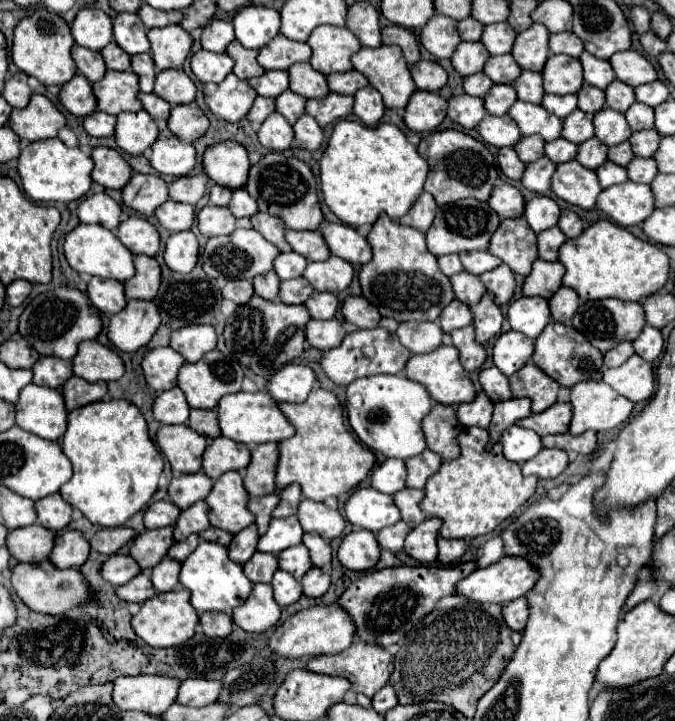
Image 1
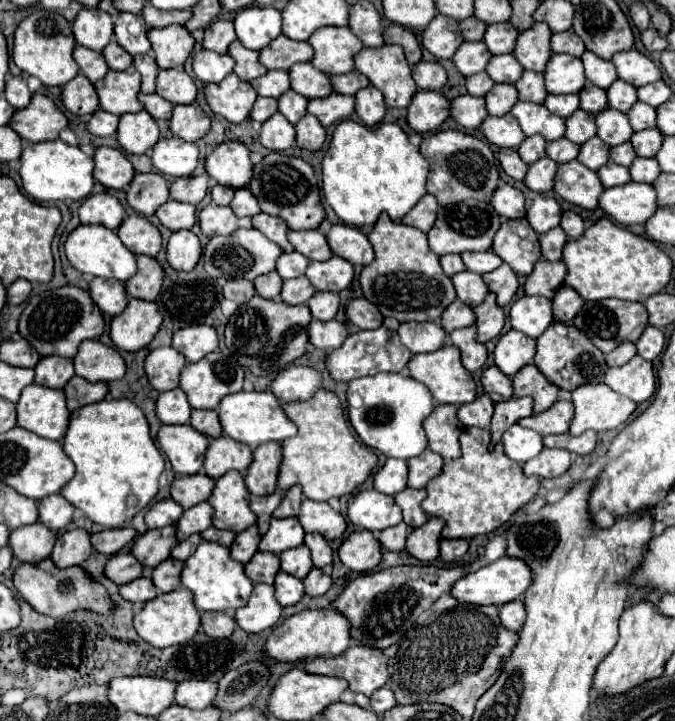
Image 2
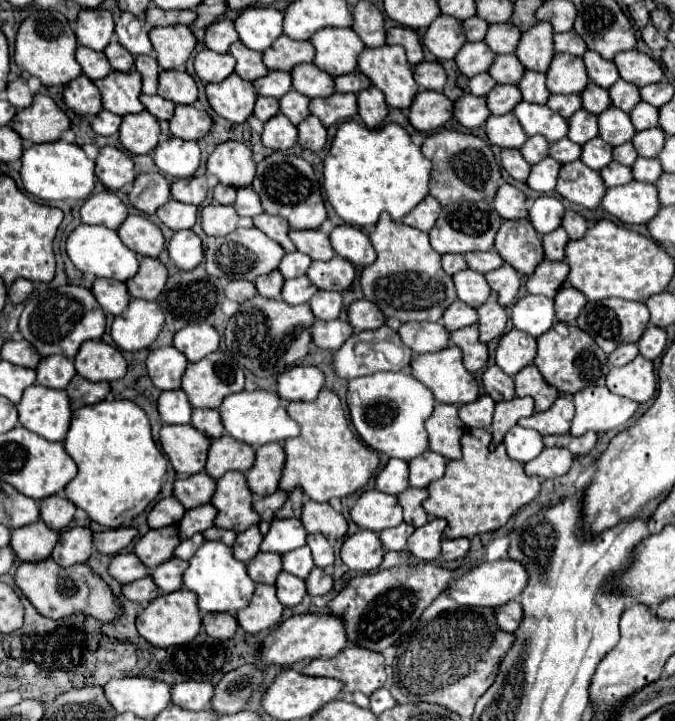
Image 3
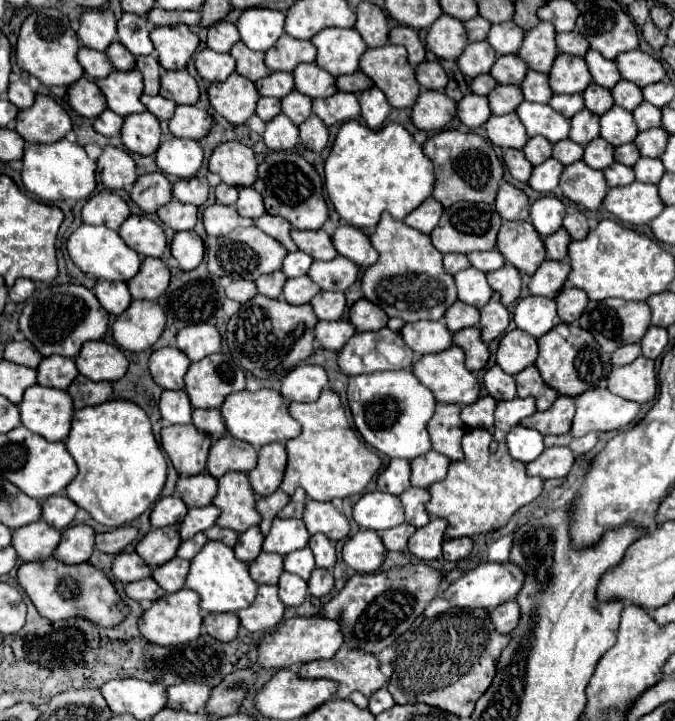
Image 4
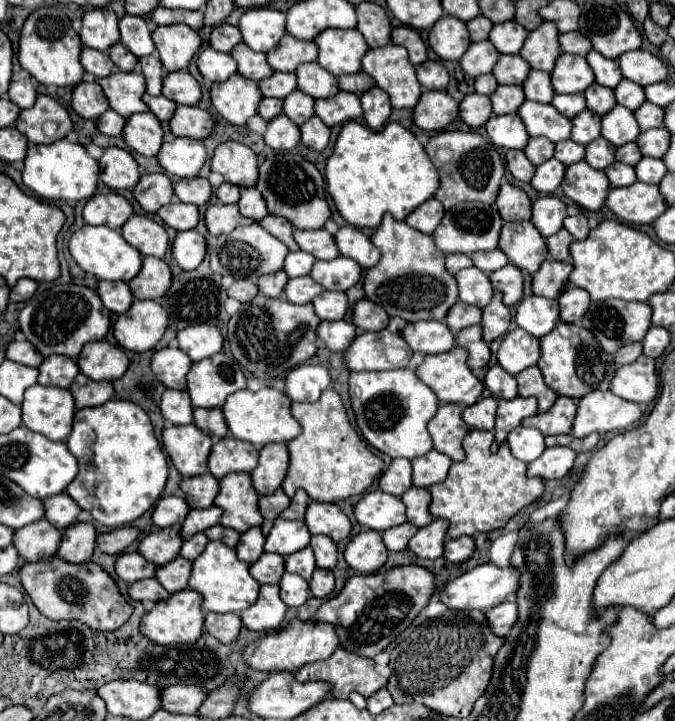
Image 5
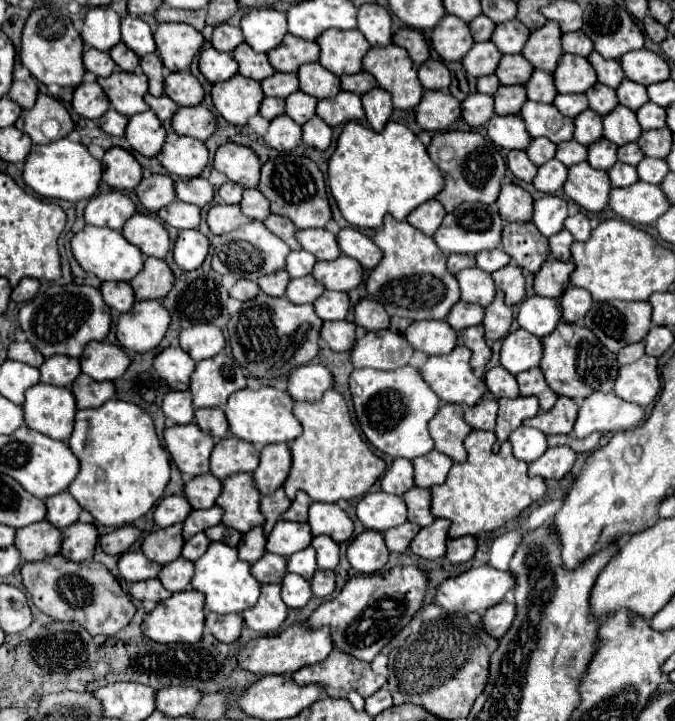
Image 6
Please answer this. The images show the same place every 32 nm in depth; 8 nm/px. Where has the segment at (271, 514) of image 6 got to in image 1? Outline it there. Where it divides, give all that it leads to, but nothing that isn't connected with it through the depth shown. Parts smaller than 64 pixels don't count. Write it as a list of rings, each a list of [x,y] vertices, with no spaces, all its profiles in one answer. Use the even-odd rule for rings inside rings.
[[[276,492],[268,494],[268,496],[260,496],[260,498],[250,498],[248,508],[256,516],[256,526],[258,526],[260,536],[268,530],[268,522],[272,518],[272,510],[276,508],[278,502],[280,502],[280,496]]]

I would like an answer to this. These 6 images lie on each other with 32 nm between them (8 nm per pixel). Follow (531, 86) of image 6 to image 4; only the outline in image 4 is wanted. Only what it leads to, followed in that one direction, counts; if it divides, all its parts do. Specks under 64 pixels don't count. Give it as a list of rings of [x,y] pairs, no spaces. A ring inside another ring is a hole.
[[[528,70],[524,82],[520,84],[524,98],[530,102],[540,102],[540,104],[548,104],[552,98],[552,90],[548,84],[548,74],[536,72],[536,70]]]

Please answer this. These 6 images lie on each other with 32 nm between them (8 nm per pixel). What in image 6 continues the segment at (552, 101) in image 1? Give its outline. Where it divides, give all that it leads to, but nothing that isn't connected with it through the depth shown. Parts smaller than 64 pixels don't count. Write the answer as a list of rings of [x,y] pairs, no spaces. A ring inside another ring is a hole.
[[[558,94],[554,106],[568,118],[576,118],[580,112],[588,108],[586,94]]]

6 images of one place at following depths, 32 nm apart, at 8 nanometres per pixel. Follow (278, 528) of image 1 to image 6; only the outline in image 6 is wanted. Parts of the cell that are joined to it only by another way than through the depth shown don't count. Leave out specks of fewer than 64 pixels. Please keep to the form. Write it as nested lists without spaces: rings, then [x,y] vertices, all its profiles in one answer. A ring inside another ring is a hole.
[[[278,520],[276,528],[268,536],[266,550],[280,556],[292,556],[294,552],[308,548],[312,538],[314,536],[308,524],[292,524],[288,520]]]

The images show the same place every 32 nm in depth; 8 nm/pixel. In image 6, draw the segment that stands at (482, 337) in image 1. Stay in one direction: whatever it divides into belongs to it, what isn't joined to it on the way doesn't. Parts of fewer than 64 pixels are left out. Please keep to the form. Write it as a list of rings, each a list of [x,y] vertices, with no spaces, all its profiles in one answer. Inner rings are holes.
[[[498,290],[496,300],[486,308],[486,318],[482,322],[484,330],[486,330],[486,342],[492,344],[500,338],[504,338],[512,326],[514,314],[512,308],[504,304],[504,292]]]

